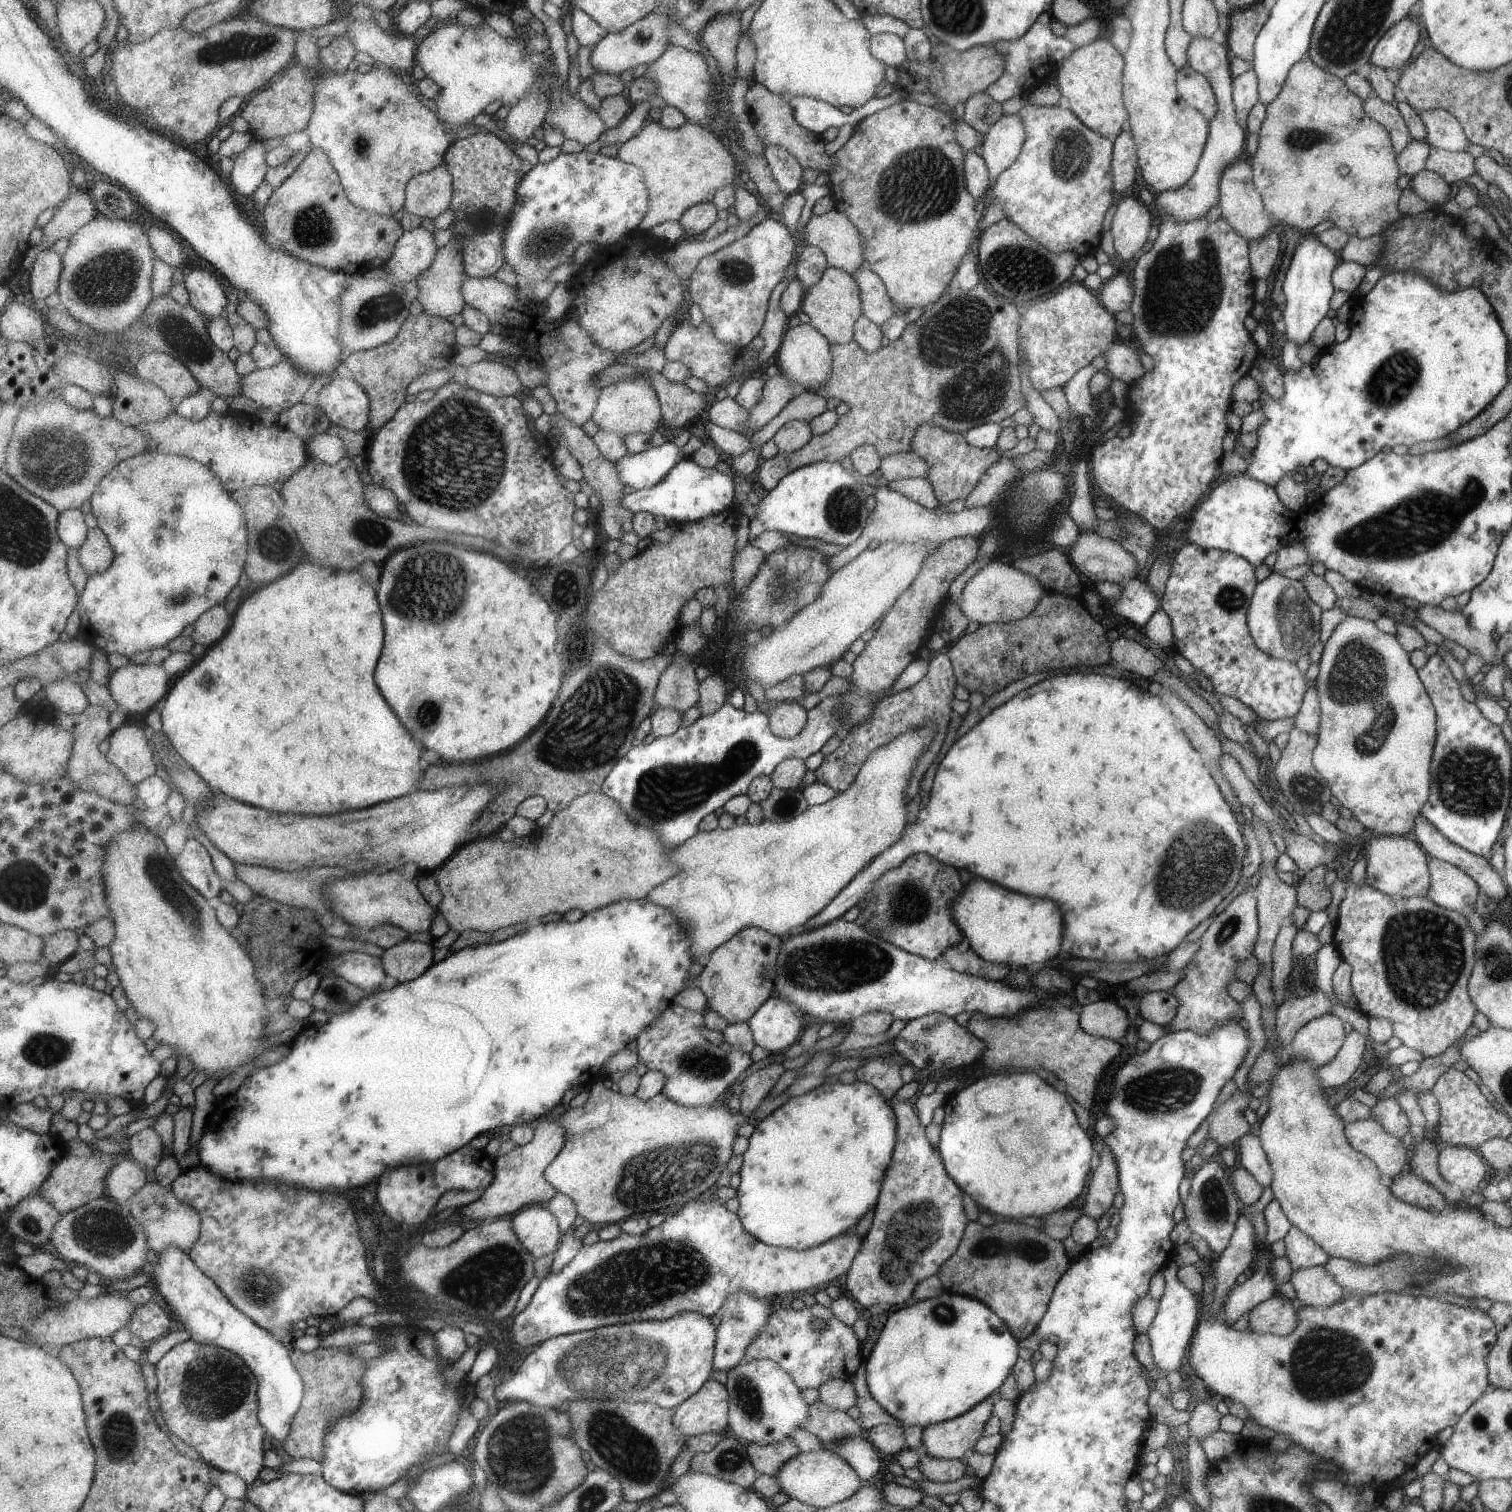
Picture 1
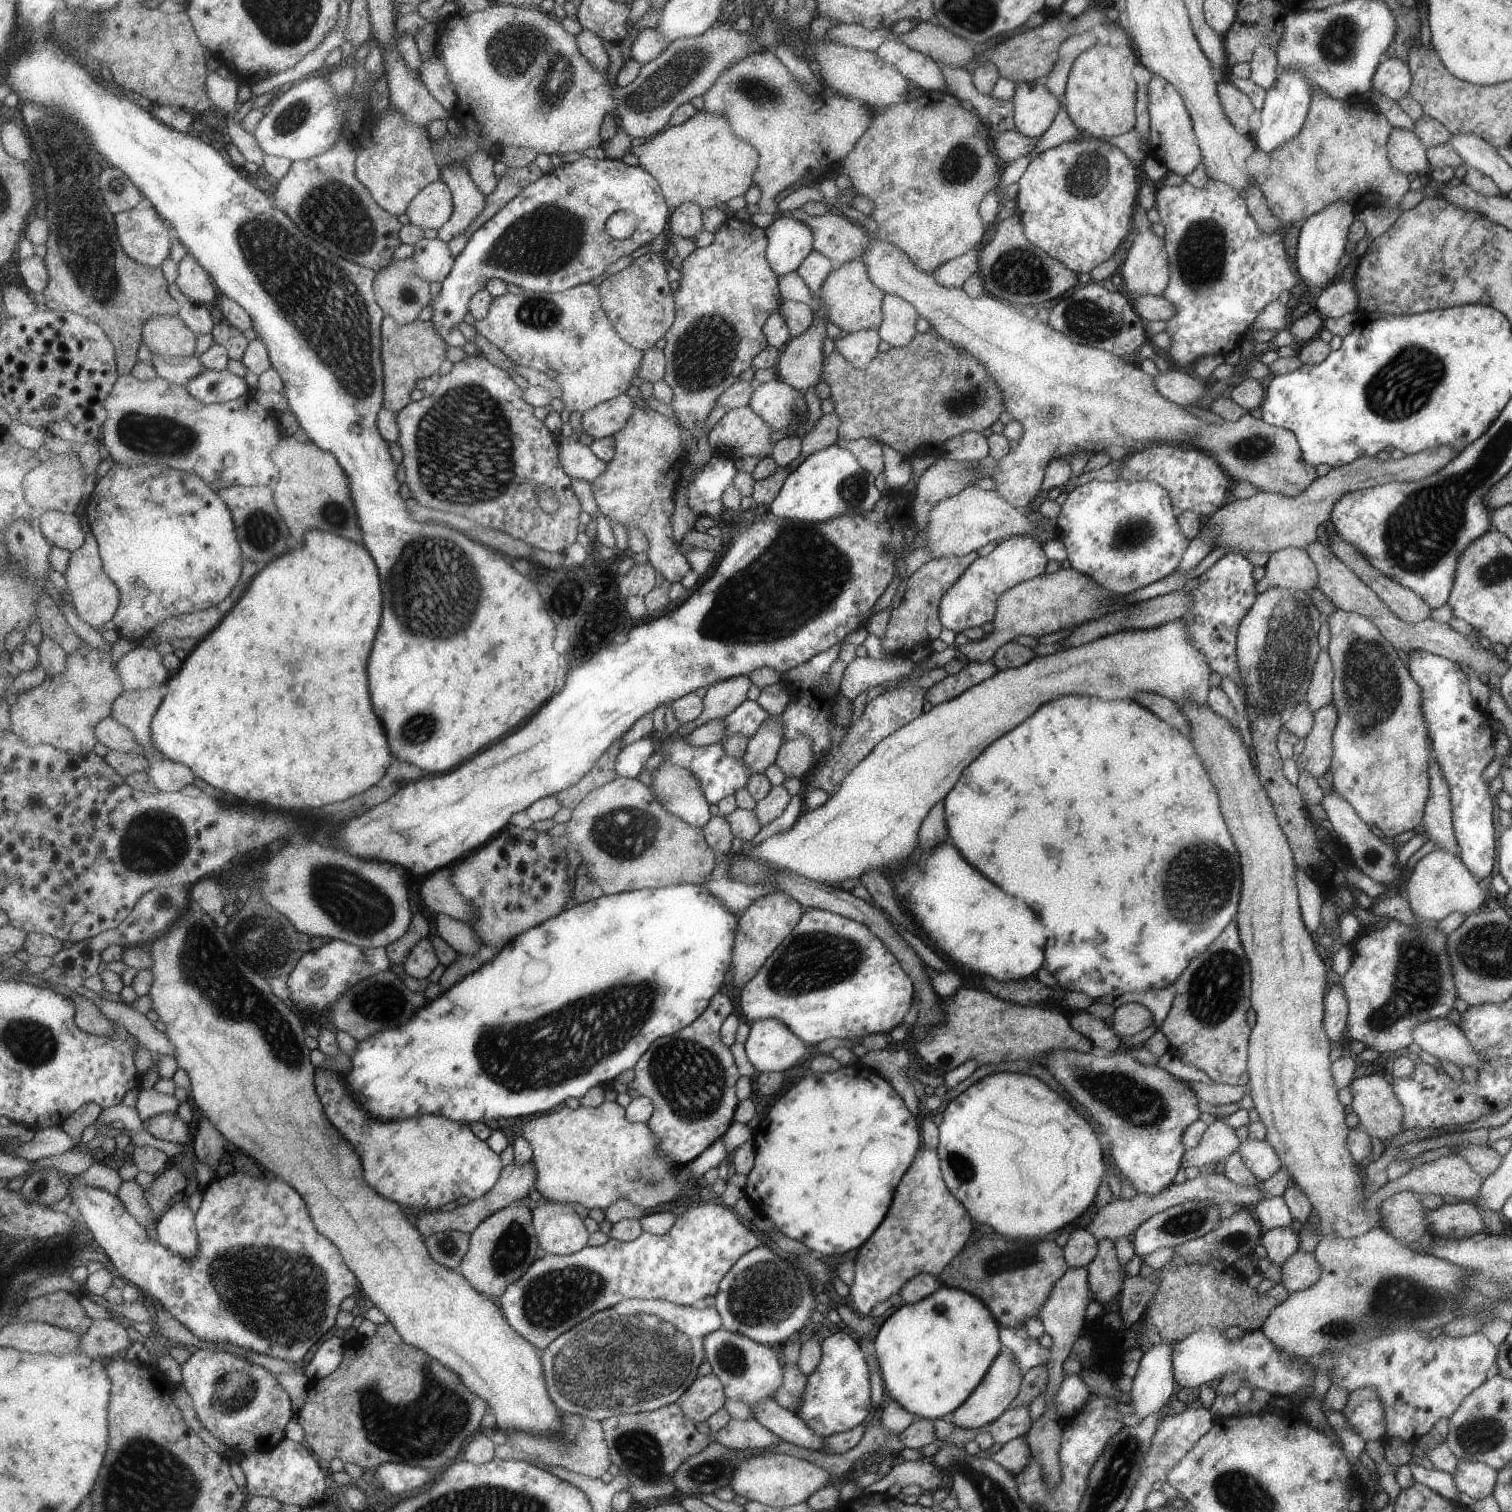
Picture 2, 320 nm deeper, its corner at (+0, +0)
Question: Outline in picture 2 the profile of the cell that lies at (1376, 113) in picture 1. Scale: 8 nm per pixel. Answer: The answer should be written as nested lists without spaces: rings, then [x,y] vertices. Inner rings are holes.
[[[1392,127],[1386,152],[1390,164],[1403,174],[1415,173],[1417,176],[1422,176],[1429,170],[1426,146],[1415,137],[1412,130]]]

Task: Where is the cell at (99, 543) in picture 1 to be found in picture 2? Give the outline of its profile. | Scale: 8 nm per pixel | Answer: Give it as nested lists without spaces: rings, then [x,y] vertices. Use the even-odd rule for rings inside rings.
[[[90,531],[81,548],[72,552],[68,572],[65,575],[72,604],[79,618],[100,631],[107,622],[113,621],[120,604],[120,591],[115,580],[107,576],[100,554],[98,538]]]

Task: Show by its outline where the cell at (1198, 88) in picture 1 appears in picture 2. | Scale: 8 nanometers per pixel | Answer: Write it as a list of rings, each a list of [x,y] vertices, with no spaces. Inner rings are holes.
[[[1221,81],[1218,85],[1219,101],[1227,120],[1239,128],[1240,132],[1249,133],[1247,116],[1253,111],[1253,102],[1250,98],[1237,88],[1234,88],[1228,81]]]

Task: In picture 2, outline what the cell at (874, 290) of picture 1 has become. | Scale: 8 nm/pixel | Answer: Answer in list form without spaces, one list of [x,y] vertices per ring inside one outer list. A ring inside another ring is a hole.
[[[884,293],[882,299],[882,324],[876,332],[879,332],[879,341],[885,341],[890,346],[901,347],[910,344],[915,337],[915,320],[918,312],[909,301],[901,297]]]

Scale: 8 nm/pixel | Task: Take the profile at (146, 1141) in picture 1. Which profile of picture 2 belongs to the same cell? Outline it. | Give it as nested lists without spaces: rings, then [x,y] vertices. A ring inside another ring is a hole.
[[[161,1113],[151,1117],[151,1122],[143,1122],[149,1133],[162,1141],[187,1145],[194,1142],[189,1124],[185,1124],[177,1114]]]

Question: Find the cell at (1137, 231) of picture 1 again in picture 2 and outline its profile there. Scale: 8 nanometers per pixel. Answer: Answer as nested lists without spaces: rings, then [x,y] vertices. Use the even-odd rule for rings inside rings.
[[[1135,206],[1134,224],[1131,224],[1134,237],[1129,248],[1121,256],[1121,264],[1117,273],[1125,282],[1127,292],[1156,296],[1162,295],[1169,283],[1169,258],[1166,256],[1165,242],[1153,234],[1152,225],[1149,224],[1146,213],[1139,206]]]

